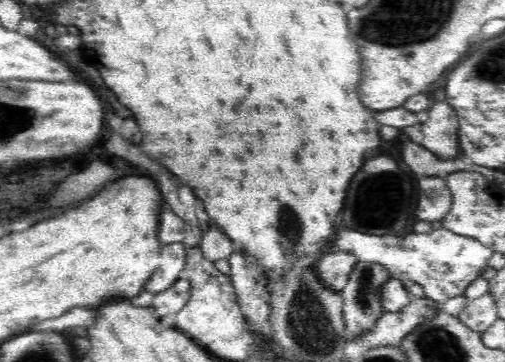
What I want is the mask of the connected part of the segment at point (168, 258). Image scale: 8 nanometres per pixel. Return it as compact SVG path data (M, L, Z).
M183 243L163 244L159 268L150 275L150 279L144 285L143 290L157 294L172 287L178 281L178 278L181 277L186 258L186 250Z

